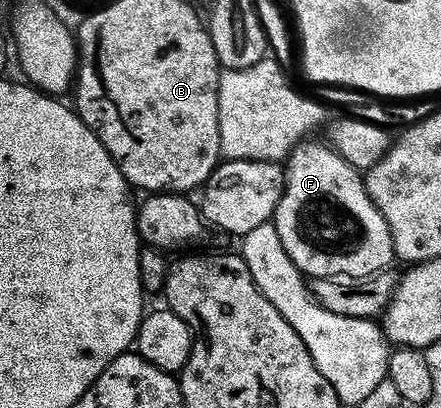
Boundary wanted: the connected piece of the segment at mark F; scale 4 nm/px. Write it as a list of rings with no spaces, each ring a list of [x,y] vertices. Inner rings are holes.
[[[301,140],[292,150],[287,158],[287,165],[284,167],[285,172],[285,191],[277,205],[277,211],[274,212],[271,219],[273,226],[279,232],[279,240],[283,240],[283,248],[287,248],[287,256],[291,256],[293,263],[301,269],[302,274],[309,278],[342,278],[343,276],[367,276],[367,272],[379,272],[386,269],[390,265],[389,261],[394,261],[395,251],[393,241],[391,240],[391,232],[387,228],[387,220],[383,220],[383,216],[379,212],[379,208],[375,208],[375,204],[371,200],[371,196],[367,196],[367,188],[362,171],[357,170],[351,164],[347,164],[347,160],[343,160],[343,156],[339,156],[333,151],[332,146],[321,142],[309,142],[310,140]]]

